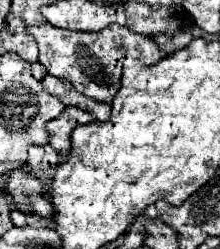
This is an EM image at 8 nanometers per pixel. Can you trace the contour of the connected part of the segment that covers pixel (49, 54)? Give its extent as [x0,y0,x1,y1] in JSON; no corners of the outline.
[29,24,161,104]

